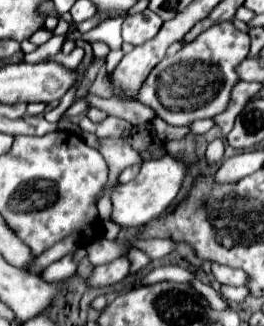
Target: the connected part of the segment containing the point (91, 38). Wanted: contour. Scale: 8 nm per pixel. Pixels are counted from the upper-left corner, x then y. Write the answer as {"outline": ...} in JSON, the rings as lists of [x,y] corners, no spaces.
{"outline":[[[122,19],[104,21],[104,23],[100,23],[98,27],[94,27],[92,31],[88,31],[86,35],[80,35],[80,39],[82,39],[82,41],[88,41],[88,43],[102,41],[102,43],[106,43],[112,51],[116,51],[116,49],[120,49],[120,45],[122,45],[120,25],[122,25]]]}

